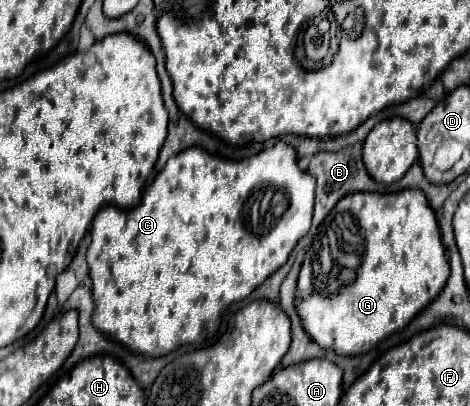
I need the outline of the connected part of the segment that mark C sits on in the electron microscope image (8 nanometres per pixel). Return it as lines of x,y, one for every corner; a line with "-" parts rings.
276,142
272,148
262,150
256,156
244,158
244,160
224,160
220,156
212,156
200,146
190,146
178,154
174,154
164,170
154,178
154,182
144,190
140,202
130,208
120,206
104,206
96,218
92,220
90,236
92,242
88,246
88,266
90,266
90,278
92,278
92,298
94,298
94,314
92,322
96,330
102,334
122,342
128,346
134,354
142,354
146,358
158,358
182,344
190,344
200,338
206,324
210,324
210,330
218,330
218,322
222,320
222,314
226,308
242,298
246,298
256,286
260,286
272,272
276,272
290,256
296,242
310,230
312,220
312,208
314,208
314,186
316,178
312,178
308,172
298,168
296,162
296,150
288,146
286,142

